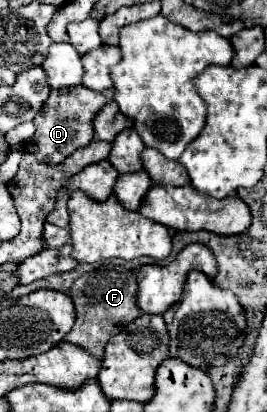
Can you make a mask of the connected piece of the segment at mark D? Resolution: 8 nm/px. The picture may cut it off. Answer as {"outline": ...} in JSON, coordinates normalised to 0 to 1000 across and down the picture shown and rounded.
{"outline":[[[296,206],[296,211],[273,211],[273,216],[213,216],[213,221],[191,221],[191,231],[169,245],[161,265],[124,289],[139,318],[94,347],[101,367],[116,367],[154,396],[221,400],[281,362],[318,357],[318,352],[333,352],[348,342],[348,328],[356,328],[356,318],[348,318],[348,284],[416,240],[423,240],[423,216],[363,226],[363,221],[341,221],[341,216],[318,216],[311,206]]]}

